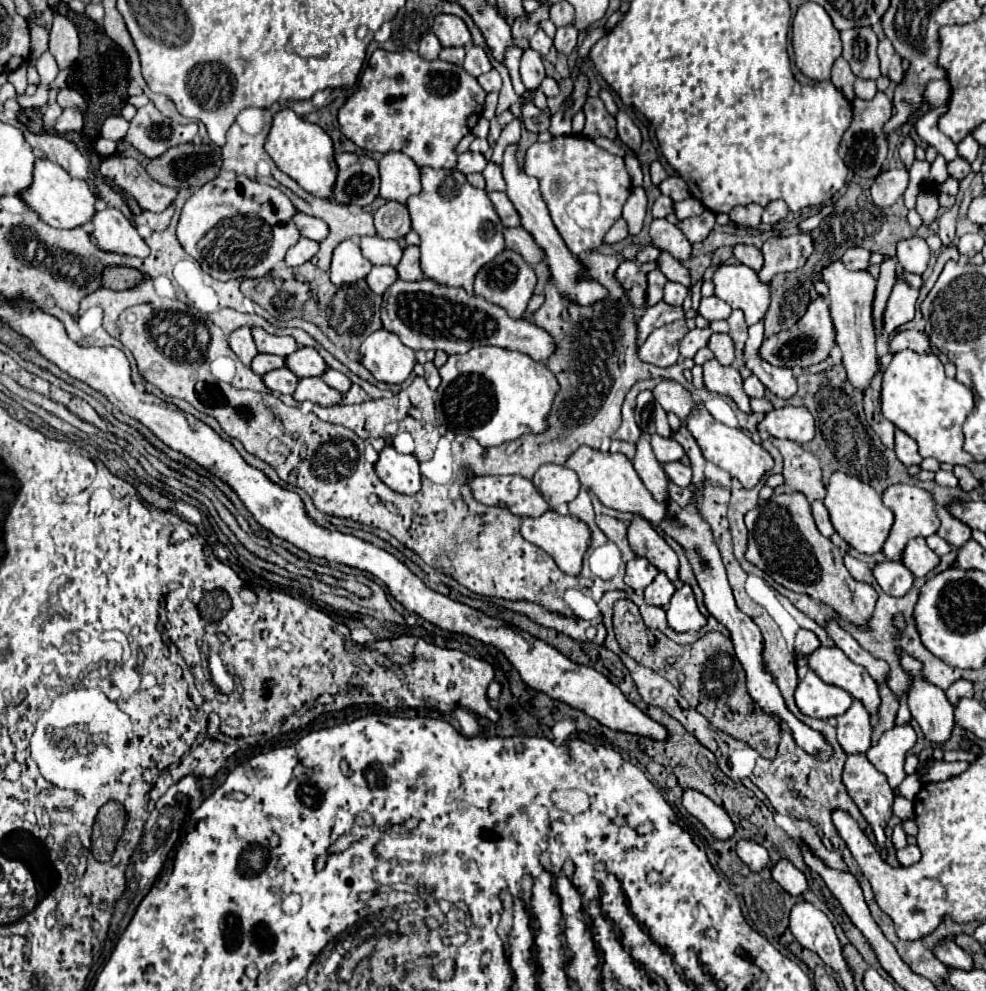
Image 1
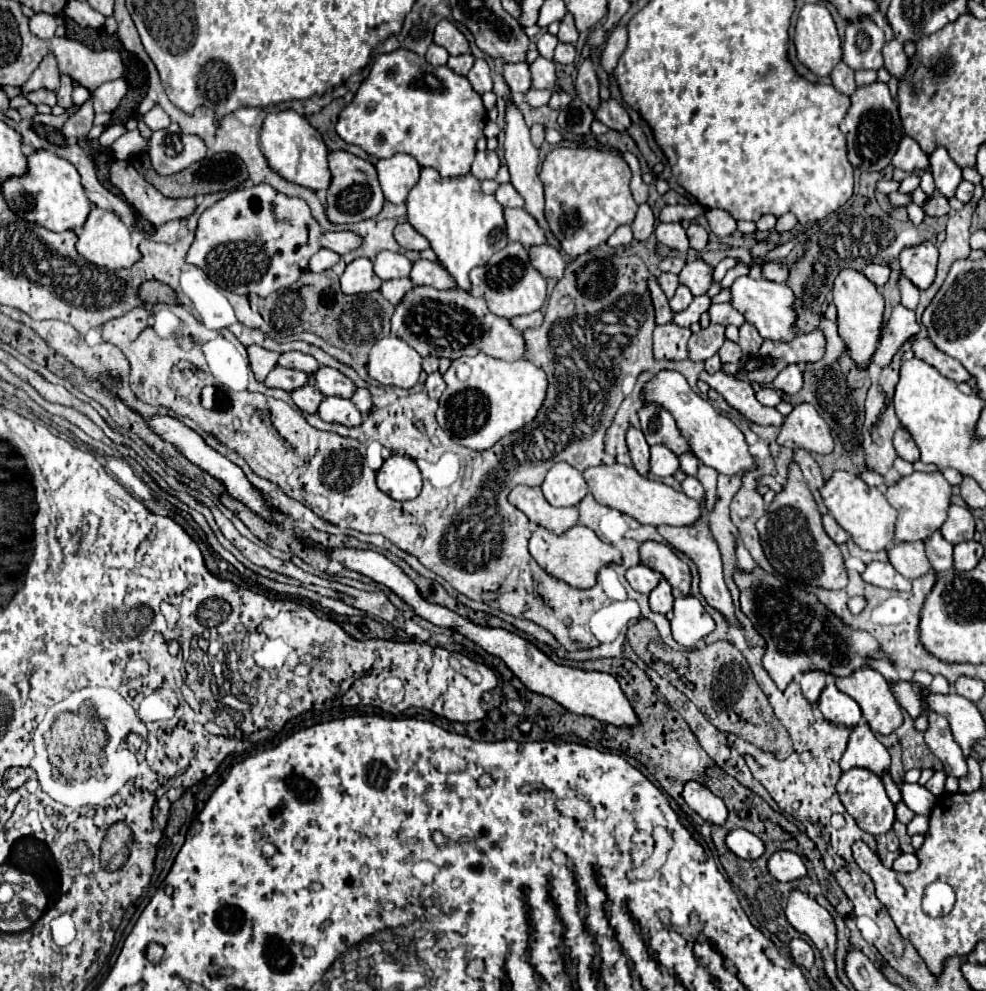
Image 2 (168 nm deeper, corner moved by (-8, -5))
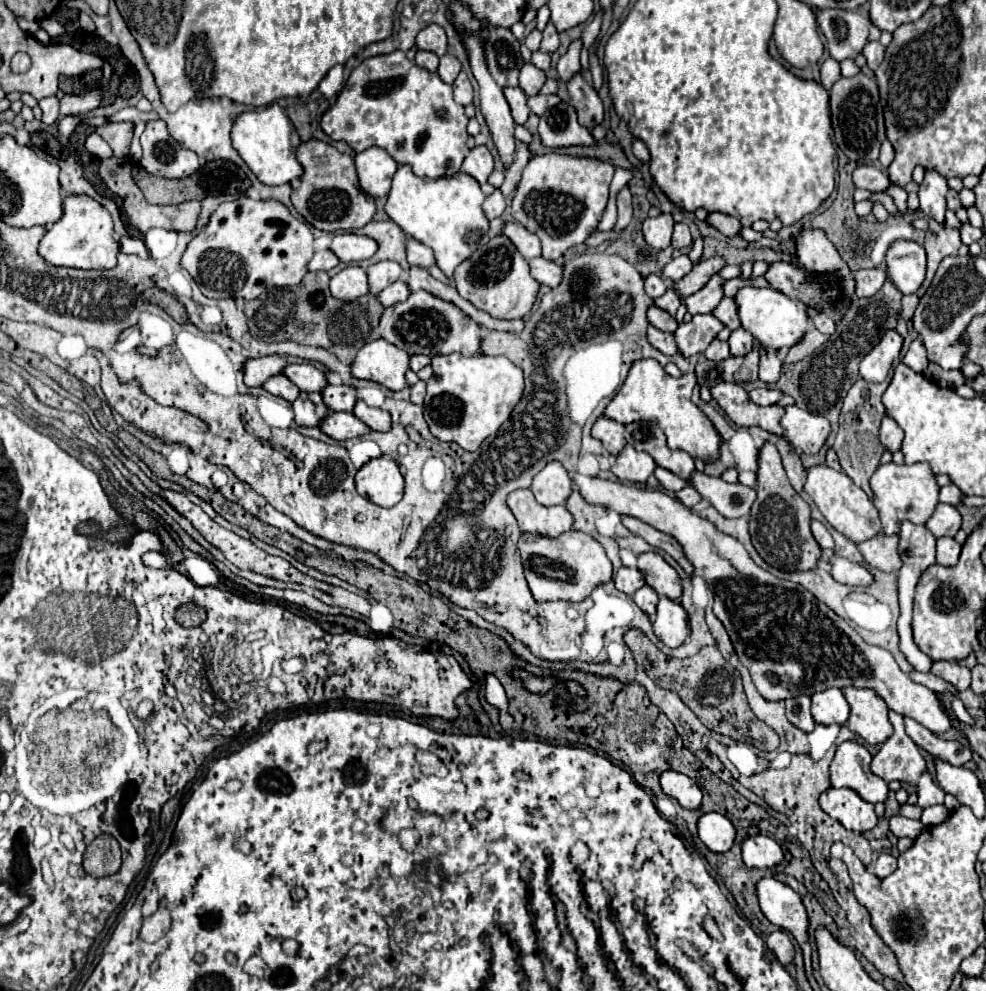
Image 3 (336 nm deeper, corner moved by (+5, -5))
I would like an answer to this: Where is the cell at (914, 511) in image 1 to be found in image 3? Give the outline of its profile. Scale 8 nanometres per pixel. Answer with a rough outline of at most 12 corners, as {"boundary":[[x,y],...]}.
{"boundary":[[928,463],[878,465],[870,479],[882,531],[924,525],[940,487]]}

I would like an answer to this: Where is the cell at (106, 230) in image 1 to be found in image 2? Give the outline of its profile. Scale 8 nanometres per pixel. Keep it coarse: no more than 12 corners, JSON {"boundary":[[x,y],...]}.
{"boundary":[[93,207],[77,251],[107,269],[131,267],[141,251],[123,221]]}

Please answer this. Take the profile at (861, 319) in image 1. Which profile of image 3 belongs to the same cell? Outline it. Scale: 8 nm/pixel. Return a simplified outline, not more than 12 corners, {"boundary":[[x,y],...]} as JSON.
{"boundary":[[820,229],[792,235],[796,259],[842,279],[842,309],[854,293],[850,269]]}

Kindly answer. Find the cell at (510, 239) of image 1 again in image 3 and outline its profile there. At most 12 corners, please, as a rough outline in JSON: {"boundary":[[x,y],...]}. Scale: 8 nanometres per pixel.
{"boundary":[[544,257],[530,261],[530,273],[538,283],[558,287],[562,267]]}

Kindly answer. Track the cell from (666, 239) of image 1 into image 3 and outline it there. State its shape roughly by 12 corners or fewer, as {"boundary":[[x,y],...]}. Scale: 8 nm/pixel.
{"boundary":[[660,213],[644,221],[644,239],[652,249],[670,245],[674,219]]}

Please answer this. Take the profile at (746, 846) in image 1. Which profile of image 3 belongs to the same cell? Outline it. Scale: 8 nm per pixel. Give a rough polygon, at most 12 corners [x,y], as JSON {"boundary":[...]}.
{"boundary":[[710,811],[698,819],[698,837],[714,853],[732,847],[734,825]]}

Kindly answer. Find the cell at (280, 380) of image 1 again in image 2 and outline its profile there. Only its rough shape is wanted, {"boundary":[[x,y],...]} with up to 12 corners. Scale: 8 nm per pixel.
{"boundary":[[305,385],[291,391],[291,399],[303,413],[317,413],[323,395]]}

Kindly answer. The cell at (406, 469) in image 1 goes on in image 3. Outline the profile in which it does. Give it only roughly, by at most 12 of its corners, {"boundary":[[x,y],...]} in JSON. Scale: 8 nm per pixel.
{"boundary":[[392,459],[368,461],[354,477],[356,491],[394,507],[404,479]]}

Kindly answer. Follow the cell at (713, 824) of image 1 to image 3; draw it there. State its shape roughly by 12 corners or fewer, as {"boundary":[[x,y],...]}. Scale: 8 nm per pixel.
{"boundary":[[678,771],[660,773],[660,787],[686,809],[698,809],[702,791]]}

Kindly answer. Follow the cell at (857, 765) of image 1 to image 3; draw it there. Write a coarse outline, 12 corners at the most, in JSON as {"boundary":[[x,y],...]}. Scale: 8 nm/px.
{"boundary":[[828,789],[820,807],[842,827],[864,833],[878,819],[852,789]]}

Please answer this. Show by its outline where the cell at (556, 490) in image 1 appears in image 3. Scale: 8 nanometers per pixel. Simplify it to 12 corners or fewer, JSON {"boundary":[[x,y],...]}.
{"boundary":[[550,461],[532,481],[542,505],[564,505],[572,493],[568,471]]}

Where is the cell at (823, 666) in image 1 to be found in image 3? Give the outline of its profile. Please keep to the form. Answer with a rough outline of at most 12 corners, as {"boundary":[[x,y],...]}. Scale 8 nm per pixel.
{"boundary":[[844,689],[846,727],[866,743],[892,735],[886,703],[872,689]]}

